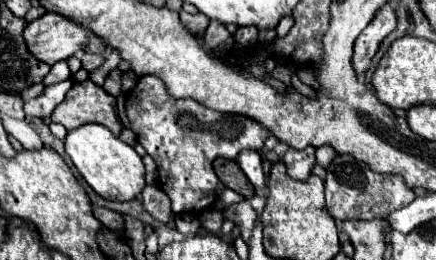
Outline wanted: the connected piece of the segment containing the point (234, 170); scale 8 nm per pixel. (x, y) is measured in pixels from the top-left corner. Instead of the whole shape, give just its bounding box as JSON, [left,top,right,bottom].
[214,159,254,199]

